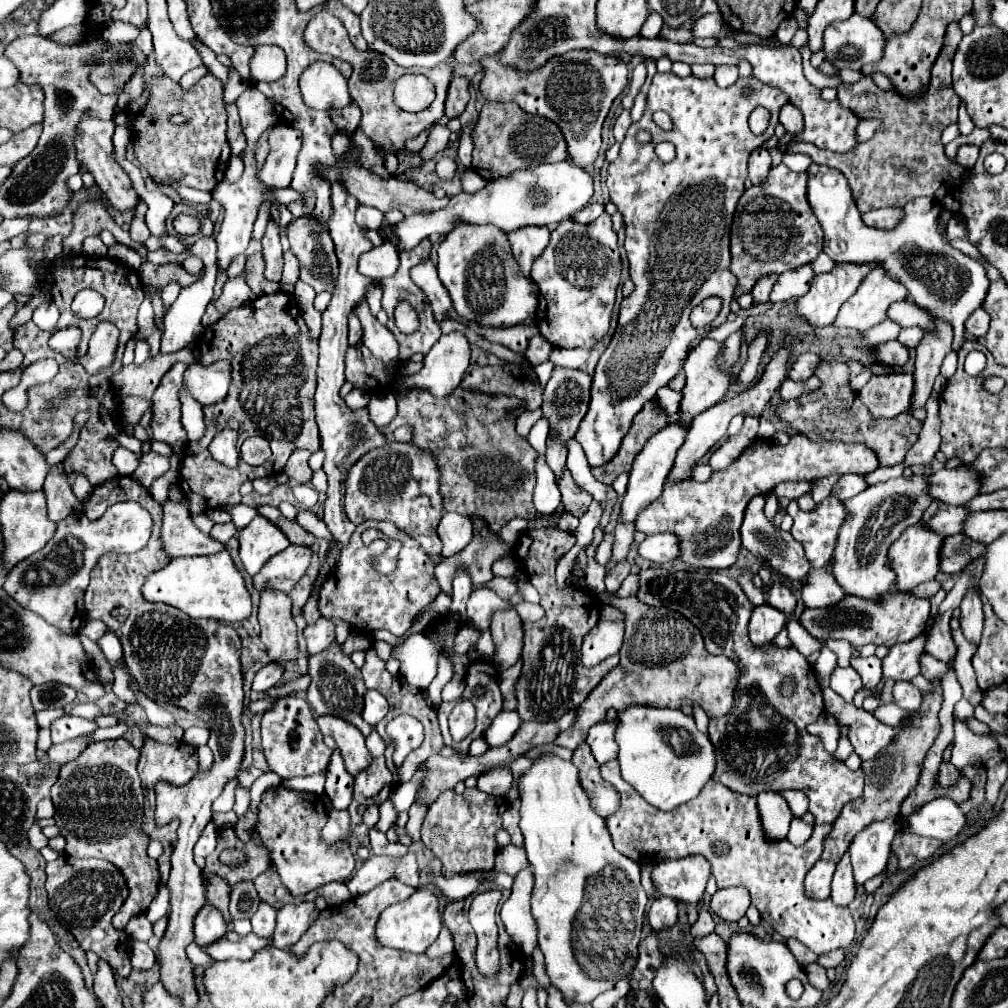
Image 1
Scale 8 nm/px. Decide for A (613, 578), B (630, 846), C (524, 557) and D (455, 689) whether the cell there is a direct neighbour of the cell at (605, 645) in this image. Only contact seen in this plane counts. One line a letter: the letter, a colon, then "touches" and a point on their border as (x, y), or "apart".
A: apart
B: apart
C: touches (580, 651)
D: apart

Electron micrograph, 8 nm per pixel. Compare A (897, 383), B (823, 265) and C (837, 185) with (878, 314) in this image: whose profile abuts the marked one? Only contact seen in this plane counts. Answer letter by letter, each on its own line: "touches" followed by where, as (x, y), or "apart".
A: apart
B: apart
C: touches (894, 278)

